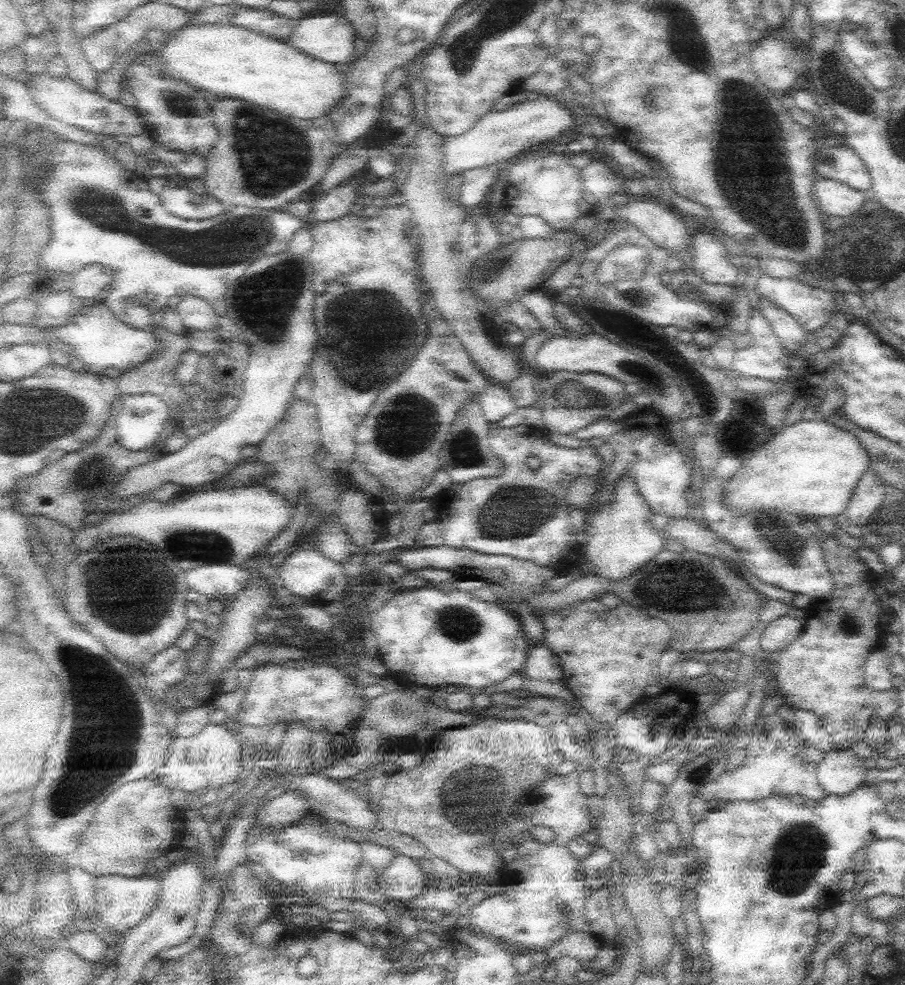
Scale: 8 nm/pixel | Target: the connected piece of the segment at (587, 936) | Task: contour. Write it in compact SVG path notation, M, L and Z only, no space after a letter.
M568 931L547 954L548 956L550 954L553 960L568 954L568 956L574 956L582 967L586 967L592 963L592 959L596 959L598 952L598 942L591 933Z

